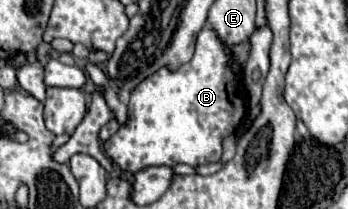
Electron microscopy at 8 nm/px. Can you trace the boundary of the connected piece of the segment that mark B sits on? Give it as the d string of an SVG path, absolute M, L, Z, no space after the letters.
M204 26L196 40L196 52L184 68L174 74L164 68L164 72L156 72L152 80L134 88L128 102L128 122L104 142L106 156L122 170L132 172L160 164L202 166L220 162L224 136L234 134L246 116L244 92L240 82L238 94L230 88L230 76L232 82L238 82L228 68L224 44L216 40L212 28Z

